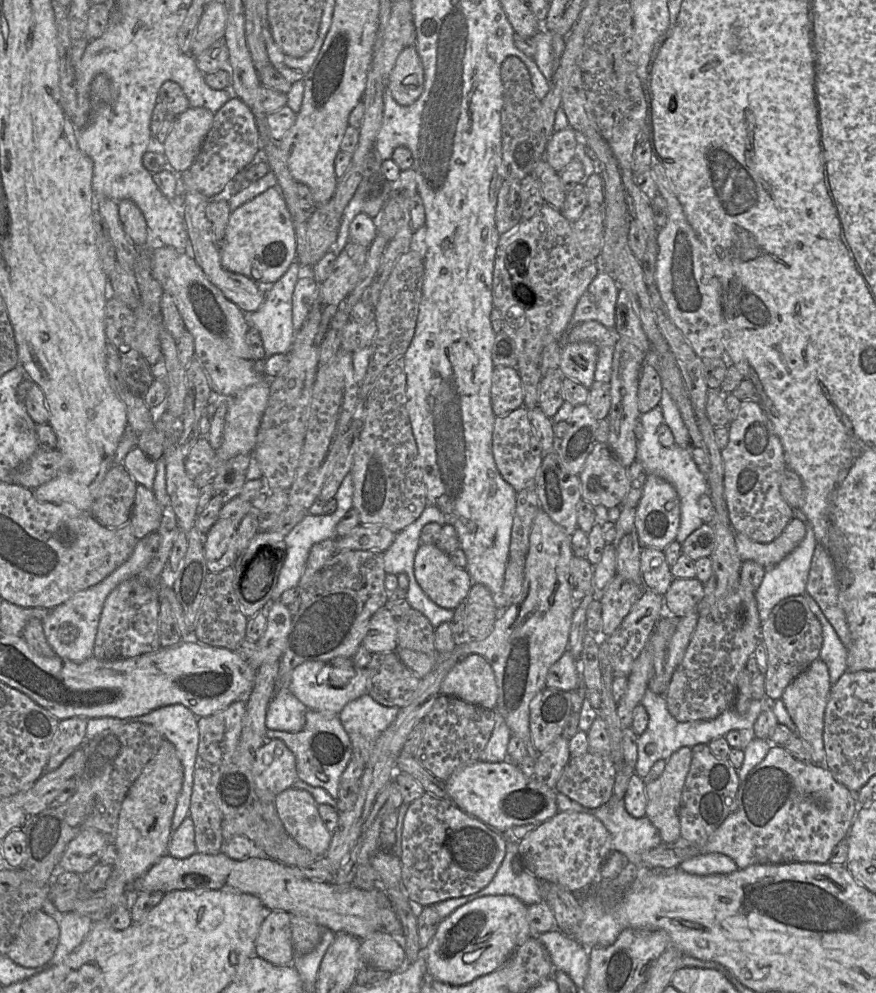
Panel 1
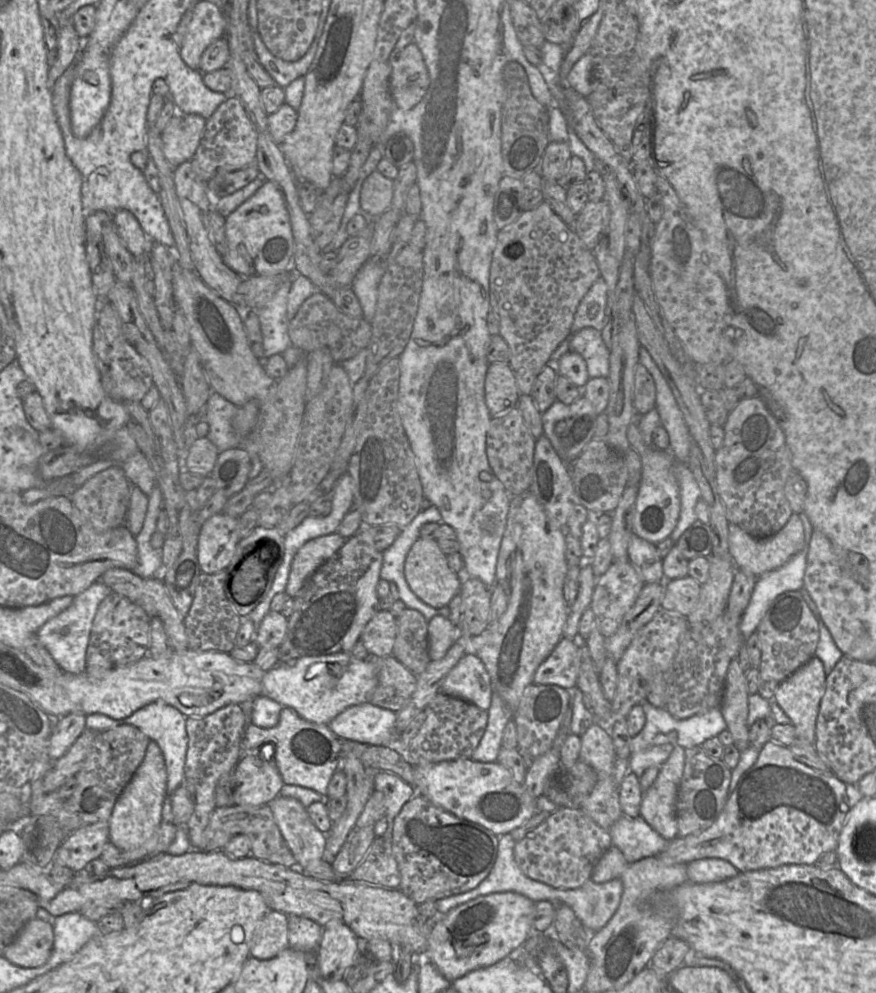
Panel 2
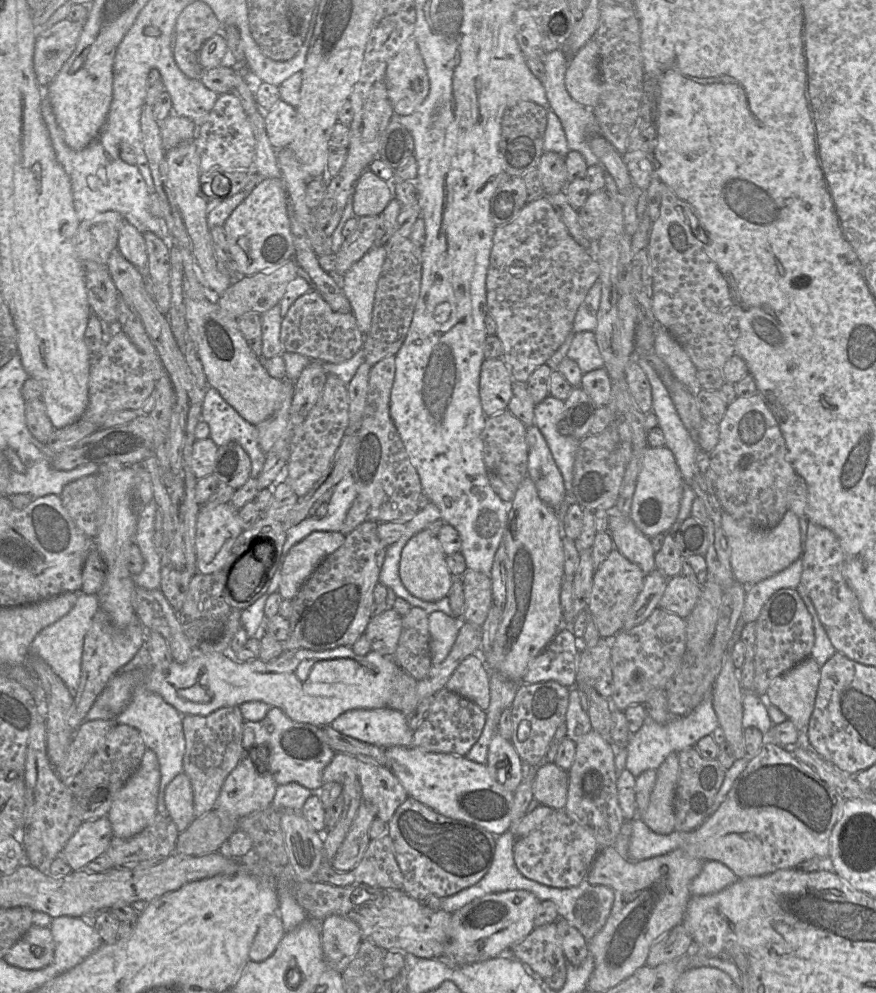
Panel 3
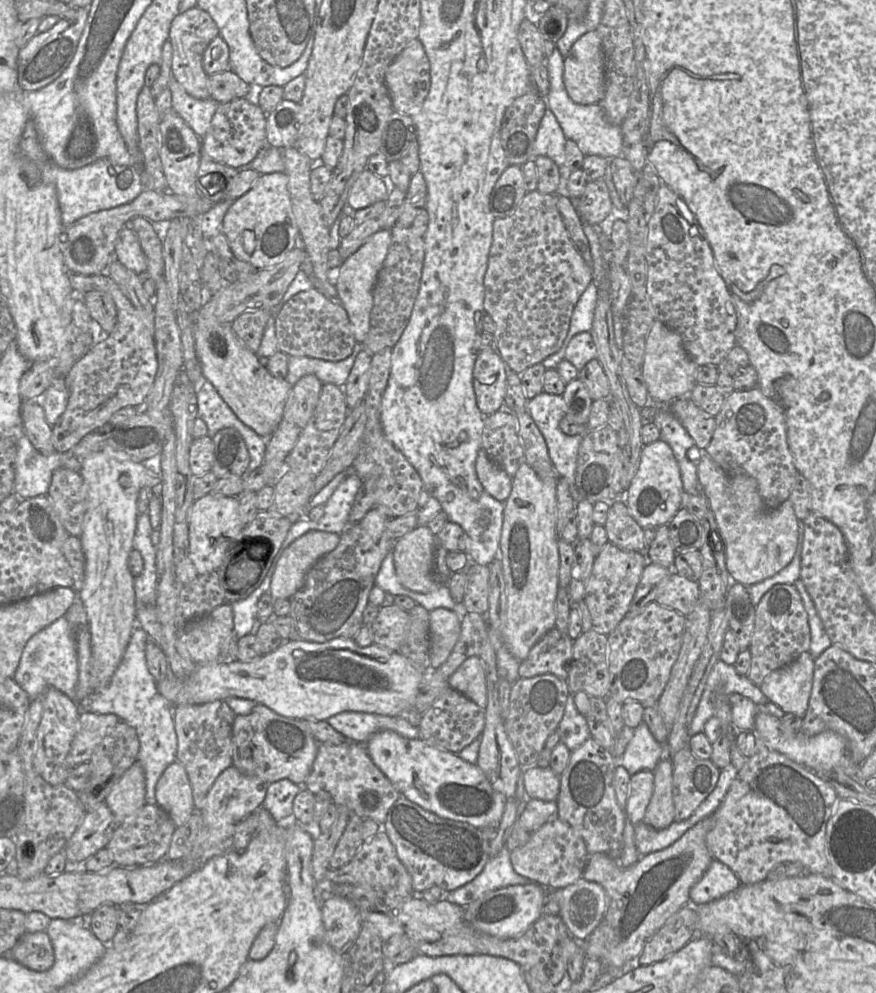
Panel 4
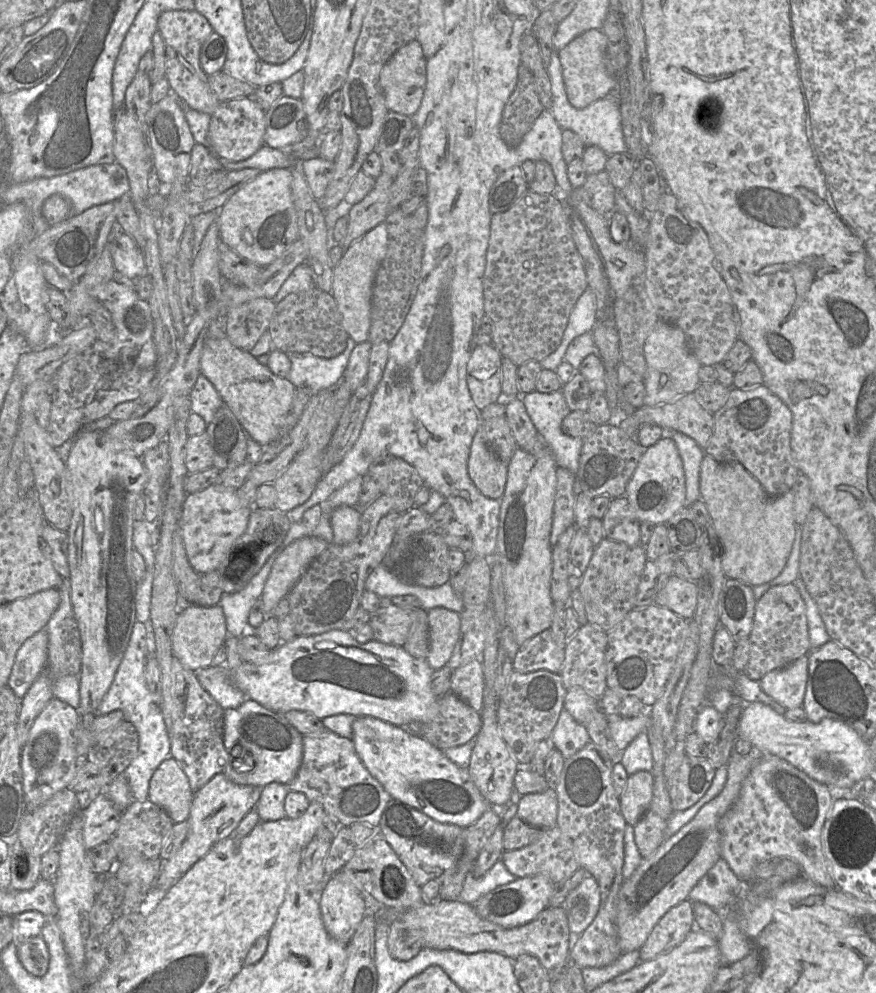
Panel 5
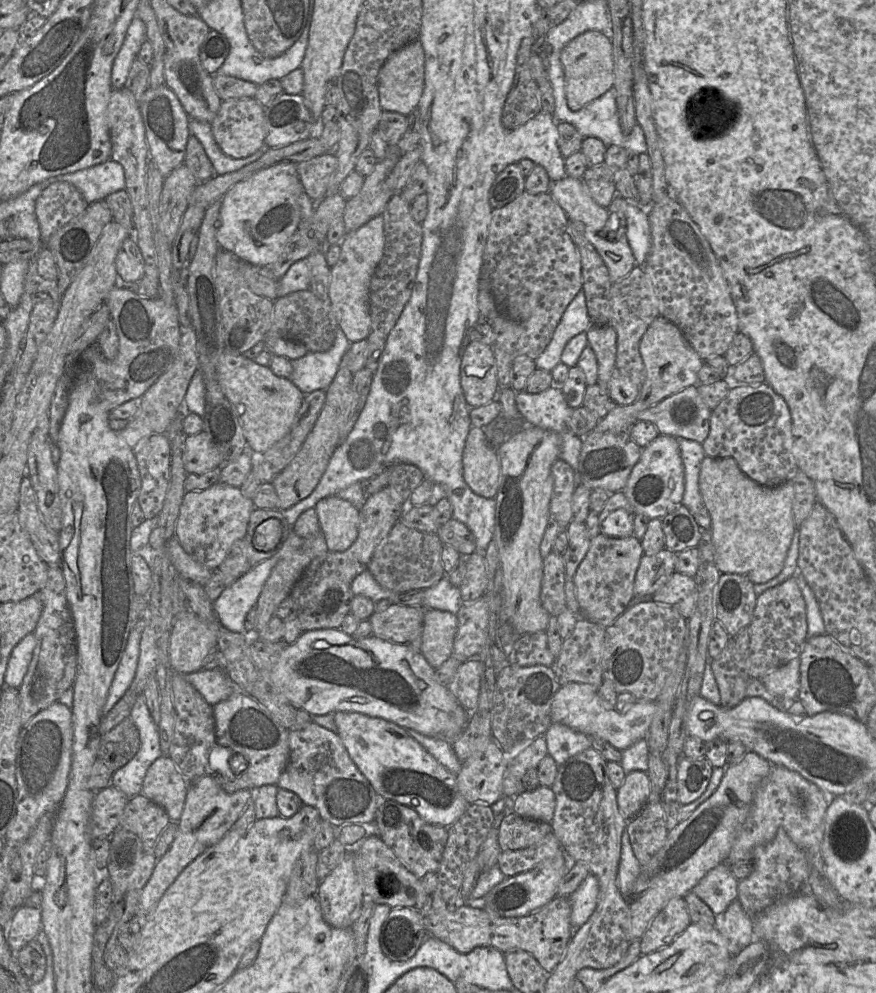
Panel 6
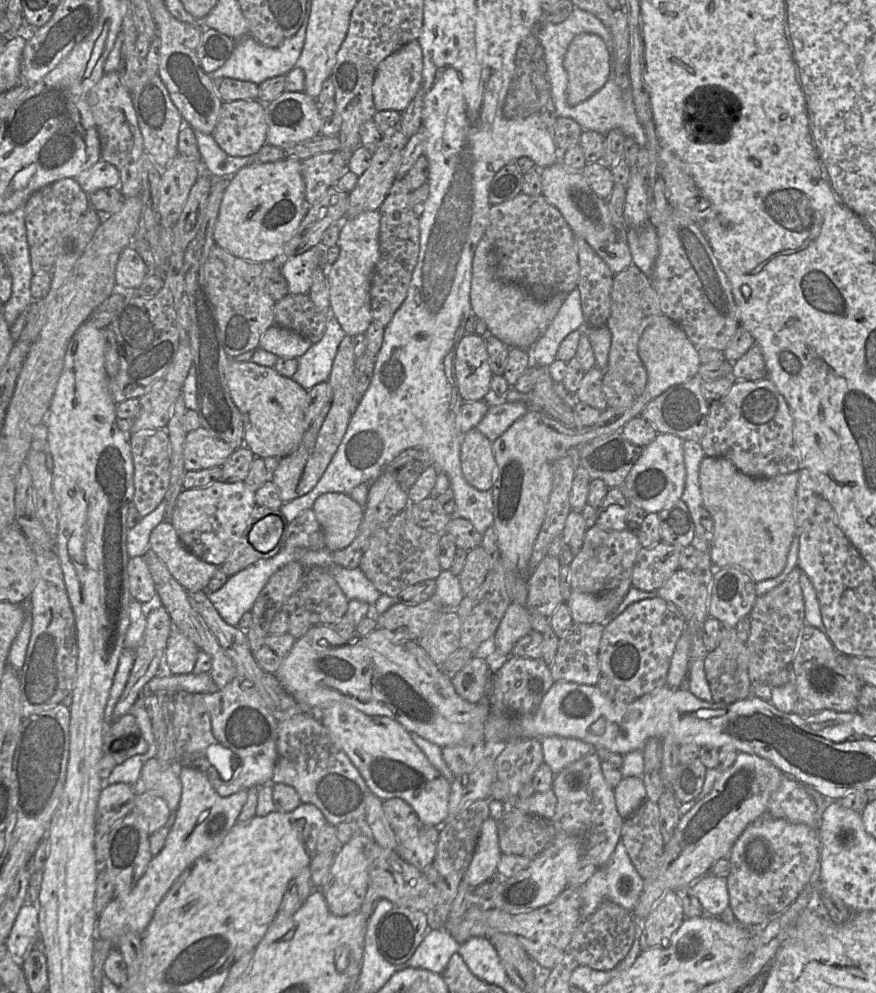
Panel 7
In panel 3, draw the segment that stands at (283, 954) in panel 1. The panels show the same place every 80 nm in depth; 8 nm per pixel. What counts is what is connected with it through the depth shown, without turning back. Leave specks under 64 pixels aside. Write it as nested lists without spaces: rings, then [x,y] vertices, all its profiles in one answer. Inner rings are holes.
[[[279,914],[268,916],[260,925],[249,950],[249,960],[262,962],[270,957],[285,934]]]

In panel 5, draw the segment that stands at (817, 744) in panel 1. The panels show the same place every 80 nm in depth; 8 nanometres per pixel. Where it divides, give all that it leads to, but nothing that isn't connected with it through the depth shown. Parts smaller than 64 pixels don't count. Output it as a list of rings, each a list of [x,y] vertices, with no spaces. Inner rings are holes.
[[[808,655],[788,666],[767,673],[759,685],[762,691],[786,710],[802,707],[808,680]]]

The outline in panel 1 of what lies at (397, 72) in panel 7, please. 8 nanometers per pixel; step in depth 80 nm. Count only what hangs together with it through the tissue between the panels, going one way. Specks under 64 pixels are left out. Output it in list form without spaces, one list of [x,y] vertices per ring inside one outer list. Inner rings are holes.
[[[414,45],[402,50],[388,79],[394,100],[401,106],[412,105],[424,90],[424,69]]]

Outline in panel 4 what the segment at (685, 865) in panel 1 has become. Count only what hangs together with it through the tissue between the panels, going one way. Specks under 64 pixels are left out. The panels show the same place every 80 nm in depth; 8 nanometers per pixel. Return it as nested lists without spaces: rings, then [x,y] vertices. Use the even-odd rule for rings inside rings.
[[[713,859],[702,878],[691,888],[690,904],[710,903],[736,891],[741,885],[727,865]]]

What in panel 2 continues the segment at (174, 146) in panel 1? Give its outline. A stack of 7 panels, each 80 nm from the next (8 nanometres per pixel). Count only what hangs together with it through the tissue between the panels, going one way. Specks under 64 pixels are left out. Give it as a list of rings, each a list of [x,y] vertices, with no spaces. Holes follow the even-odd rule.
[[[198,114],[174,115],[163,132],[164,155],[174,169],[194,158],[203,136],[207,120]]]

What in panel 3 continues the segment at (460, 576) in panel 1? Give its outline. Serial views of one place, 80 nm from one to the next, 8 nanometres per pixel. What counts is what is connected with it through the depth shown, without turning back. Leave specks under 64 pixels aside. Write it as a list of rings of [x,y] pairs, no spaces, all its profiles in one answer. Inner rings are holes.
[[[426,529],[411,537],[403,547],[399,575],[403,585],[413,596],[427,602],[437,602],[446,597],[455,578],[448,569],[446,554],[437,537]]]

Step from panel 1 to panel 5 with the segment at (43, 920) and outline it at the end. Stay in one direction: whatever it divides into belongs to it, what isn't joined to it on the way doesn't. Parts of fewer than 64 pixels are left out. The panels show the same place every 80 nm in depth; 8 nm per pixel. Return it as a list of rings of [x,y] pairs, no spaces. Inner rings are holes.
[[[41,935],[17,942],[20,962],[30,974],[36,977],[44,976],[50,963],[50,953]]]

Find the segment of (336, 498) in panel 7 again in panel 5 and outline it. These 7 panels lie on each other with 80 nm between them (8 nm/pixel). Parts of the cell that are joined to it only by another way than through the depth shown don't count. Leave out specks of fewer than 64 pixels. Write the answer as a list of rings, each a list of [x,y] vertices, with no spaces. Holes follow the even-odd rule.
[[[339,506],[331,514],[333,543],[346,545],[353,542],[360,532],[361,510],[356,506]]]

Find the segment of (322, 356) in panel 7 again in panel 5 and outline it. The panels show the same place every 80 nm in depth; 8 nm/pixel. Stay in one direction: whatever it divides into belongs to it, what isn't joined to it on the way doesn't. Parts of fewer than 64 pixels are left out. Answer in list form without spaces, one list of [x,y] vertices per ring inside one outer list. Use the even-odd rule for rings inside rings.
[[[348,337],[346,349],[334,358],[322,358],[311,353],[288,354],[291,369],[287,379],[297,388],[306,387],[312,393],[333,389],[342,381],[355,345],[356,343]]]

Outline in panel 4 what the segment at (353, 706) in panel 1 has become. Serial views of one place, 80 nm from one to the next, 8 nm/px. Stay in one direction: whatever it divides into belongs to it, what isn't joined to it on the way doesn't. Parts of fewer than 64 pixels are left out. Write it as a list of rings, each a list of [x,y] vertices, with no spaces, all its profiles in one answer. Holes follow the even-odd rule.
[[[349,711],[331,716],[327,722],[347,740],[363,745],[382,730],[394,731],[408,739],[419,738],[418,727],[411,725],[402,715],[387,716]]]

